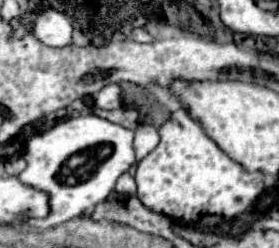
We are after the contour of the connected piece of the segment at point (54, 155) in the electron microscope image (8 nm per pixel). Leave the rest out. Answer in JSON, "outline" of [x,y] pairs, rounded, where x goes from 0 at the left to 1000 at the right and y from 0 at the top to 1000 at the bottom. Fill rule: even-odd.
{"outline":[[[312,460],[312,468],[219,484],[183,524],[161,524],[161,532],[104,556],[97,613],[90,613],[97,677],[61,718],[90,750],[111,750],[176,790],[176,863],[161,879],[97,871],[82,887],[82,903],[97,919],[168,927],[168,919],[204,911],[211,895],[240,895],[305,855],[326,855],[355,815],[369,815],[405,774],[419,718],[484,661],[477,548],[484,540],[470,524],[455,524],[427,500],[405,500],[341,460]],[[290,613],[319,613],[319,621],[312,621],[305,677],[269,685],[269,710],[283,718],[283,734],[276,742],[233,742],[233,734],[219,742],[204,718],[219,694],[219,669],[233,661],[240,637],[254,637],[262,621],[290,621]]]}

